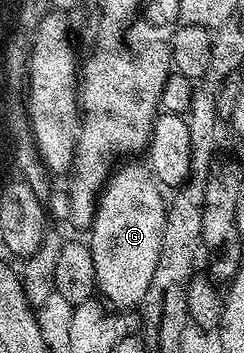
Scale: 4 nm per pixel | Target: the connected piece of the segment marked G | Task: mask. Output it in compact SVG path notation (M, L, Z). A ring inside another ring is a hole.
M128 161L111 172L105 186L99 192L98 205L95 207L94 219L88 229L90 239L88 246L96 267L97 281L95 286L103 300L113 308L128 311L137 308L148 291L148 284L156 271L159 260L160 245L163 243L166 228L166 213L168 205L164 199L163 190L147 164Z

